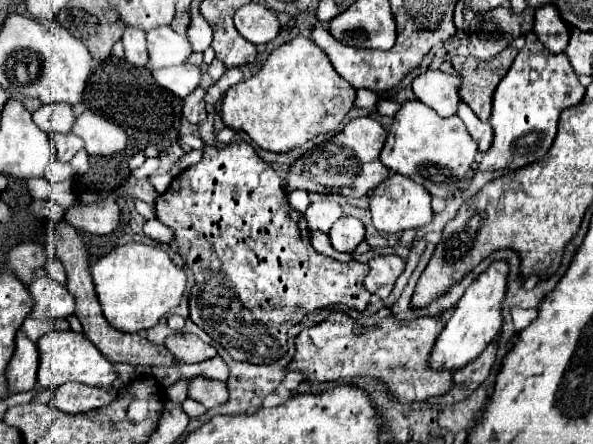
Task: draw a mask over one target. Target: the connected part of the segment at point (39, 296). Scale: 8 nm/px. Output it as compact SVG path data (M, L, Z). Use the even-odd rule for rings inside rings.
M38 277L30 285L34 299L32 317L36 319L64 319L74 313L74 297L68 293L66 285L60 285L52 277Z

